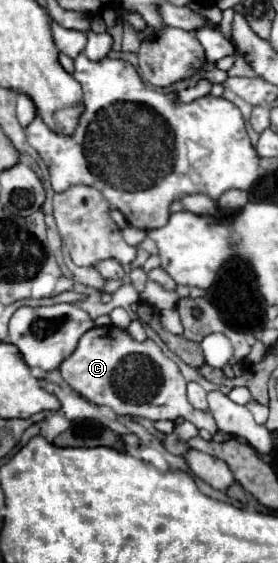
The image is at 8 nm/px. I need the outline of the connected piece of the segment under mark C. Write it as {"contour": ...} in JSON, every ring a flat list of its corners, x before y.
{"contour":[[107,325,93,327,81,339,77,349,59,365,63,381,81,397,95,405,105,405,115,415,147,417,151,421,177,417,191,421,197,429,207,429,215,435,217,425,209,411,199,411,187,401,187,381,179,367,163,355,153,339,135,341,125,329]]}

